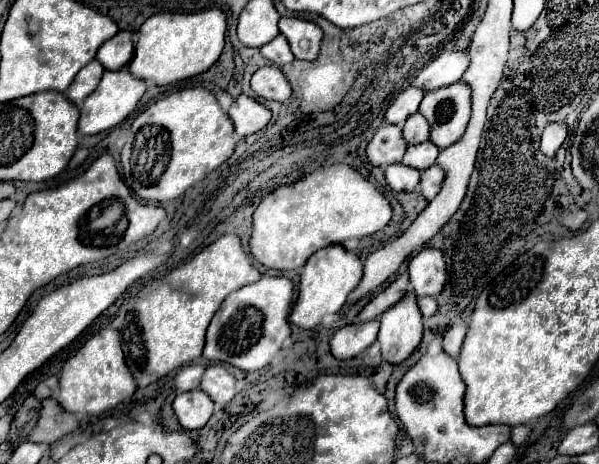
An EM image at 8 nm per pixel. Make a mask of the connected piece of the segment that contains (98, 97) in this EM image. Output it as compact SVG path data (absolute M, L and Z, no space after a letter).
M121 68L117 72L105 70L97 90L91 96L87 96L87 100L83 102L79 118L79 134L99 134L103 130L121 124L137 108L143 94L145 94L145 82L131 76L127 68Z

